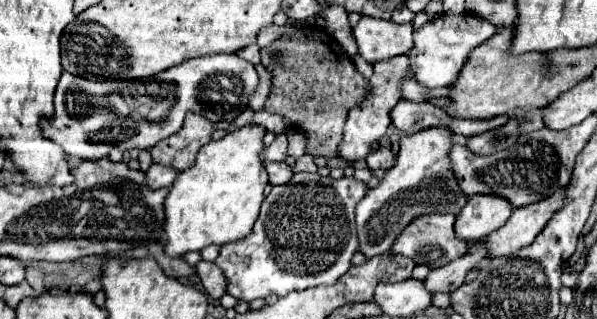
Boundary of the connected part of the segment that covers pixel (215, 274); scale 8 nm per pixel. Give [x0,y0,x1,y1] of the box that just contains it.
[197,260,227,300]

